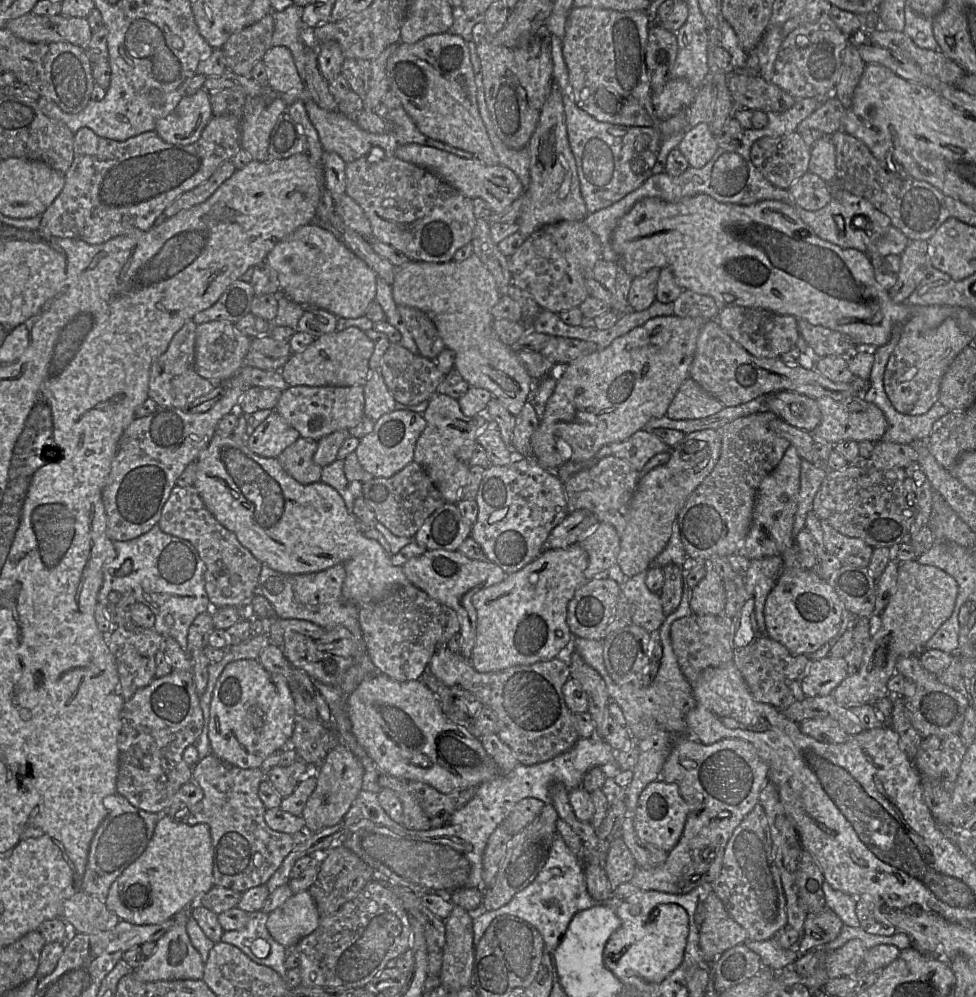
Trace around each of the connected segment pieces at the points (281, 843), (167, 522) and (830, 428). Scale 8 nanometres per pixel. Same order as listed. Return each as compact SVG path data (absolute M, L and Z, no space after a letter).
M213 753L193 766L192 781L203 790L203 799L191 811L185 823L206 823L210 827L215 886L243 893L267 883L294 847L301 840L306 840L304 835L278 832L266 824L266 808L258 794L259 785L266 775L259 768L243 769L228 764Z
M175 485L172 488L158 525L163 532L185 539L196 548L206 566L205 591L211 608L243 608L255 594L259 594L257 586L262 564L241 545L234 533L222 526L208 511L194 486Z
M854 395L844 400L830 397L816 399L821 412L821 421L811 433L813 440L821 440L835 444L842 440L856 442L878 442L885 433L888 423L884 413L873 403L866 401L861 395Z

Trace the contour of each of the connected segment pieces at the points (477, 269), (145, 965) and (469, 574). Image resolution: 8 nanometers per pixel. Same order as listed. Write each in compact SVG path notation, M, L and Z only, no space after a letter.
M472 254L464 261L445 263L409 261L395 267L392 295L397 306L421 310L435 325L445 347L454 354L454 370L470 387L488 390L513 416L529 401L533 379L528 374L517 351L504 344L493 329L491 310L501 294L493 275Z
M187 906L173 917L173 926L157 940L155 952L133 969L134 976L138 981L200 980L203 978L205 963L192 945L186 930L186 923L190 918L192 907Z
M426 550L422 555L408 560L402 570L418 589L425 592L440 605L452 608L458 615L459 634L462 636L460 655L470 658L476 641L477 613L472 604L472 596L481 589L502 582L506 573L495 563L467 558L458 550Z

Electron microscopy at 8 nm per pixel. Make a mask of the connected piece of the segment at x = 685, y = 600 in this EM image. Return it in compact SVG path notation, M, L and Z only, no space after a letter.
M684 585L683 595L678 607L668 614L658 630L663 653L660 666L654 679L646 686L637 686L637 683L617 685L606 671L603 660L603 641L574 637L572 648L582 659L603 679L608 695L622 711L627 722L631 739L638 743L639 755L633 770L633 780L626 788L627 814L633 815L639 796L643 789L652 781L661 778L663 764L668 757L676 736L688 735L686 714L695 704L692 685L687 681L679 667L677 657L673 651L670 639L670 627L676 619L693 614L689 600L691 589Z

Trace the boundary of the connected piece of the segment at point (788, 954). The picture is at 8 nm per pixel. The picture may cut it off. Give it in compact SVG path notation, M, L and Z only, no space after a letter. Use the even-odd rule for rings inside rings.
M773 938L765 941L751 941L747 939L744 944L758 954L761 967L780 971L793 965L799 954L796 948L784 950Z

